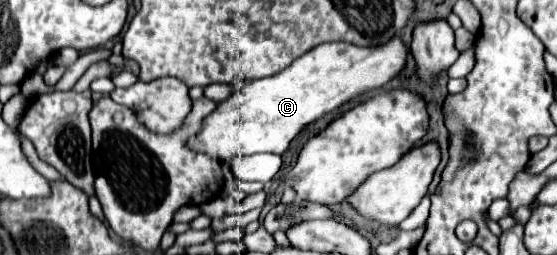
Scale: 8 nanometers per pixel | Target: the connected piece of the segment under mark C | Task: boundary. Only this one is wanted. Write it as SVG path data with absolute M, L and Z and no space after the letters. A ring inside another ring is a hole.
M393 36L387 44L379 48L359 48L355 44L347 42L327 42L313 50L309 50L303 58L297 58L287 70L273 74L269 78L253 80L247 84L247 88L237 90L229 100L221 102L213 114L207 116L203 130L191 140L191 146L197 152L207 152L209 156L215 156L219 160L231 160L235 156L249 156L257 152L273 152L283 154L289 146L289 142L311 122L323 118L325 114L333 112L347 100L359 96L361 92L377 90L389 80L393 80L407 64L409 48L401 40L401 36Z

